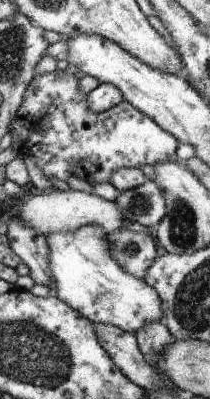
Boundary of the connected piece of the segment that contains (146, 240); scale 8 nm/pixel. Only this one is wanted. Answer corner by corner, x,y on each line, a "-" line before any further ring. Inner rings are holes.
126,228
110,231
110,255
127,273
143,279
148,267
158,255
158,243
148,233
129,231

